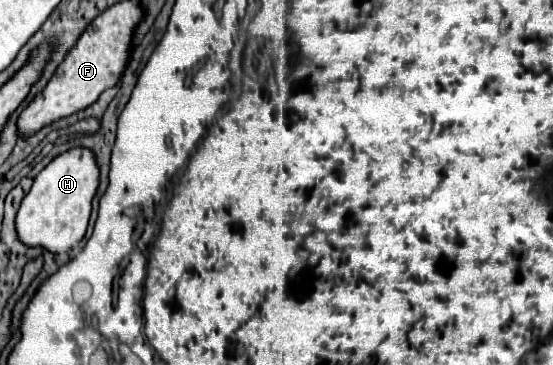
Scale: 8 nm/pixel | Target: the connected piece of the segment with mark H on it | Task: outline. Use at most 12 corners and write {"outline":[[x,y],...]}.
{"outline":[[54,158],[16,214],[24,246],[52,254],[86,234],[98,166]]}

